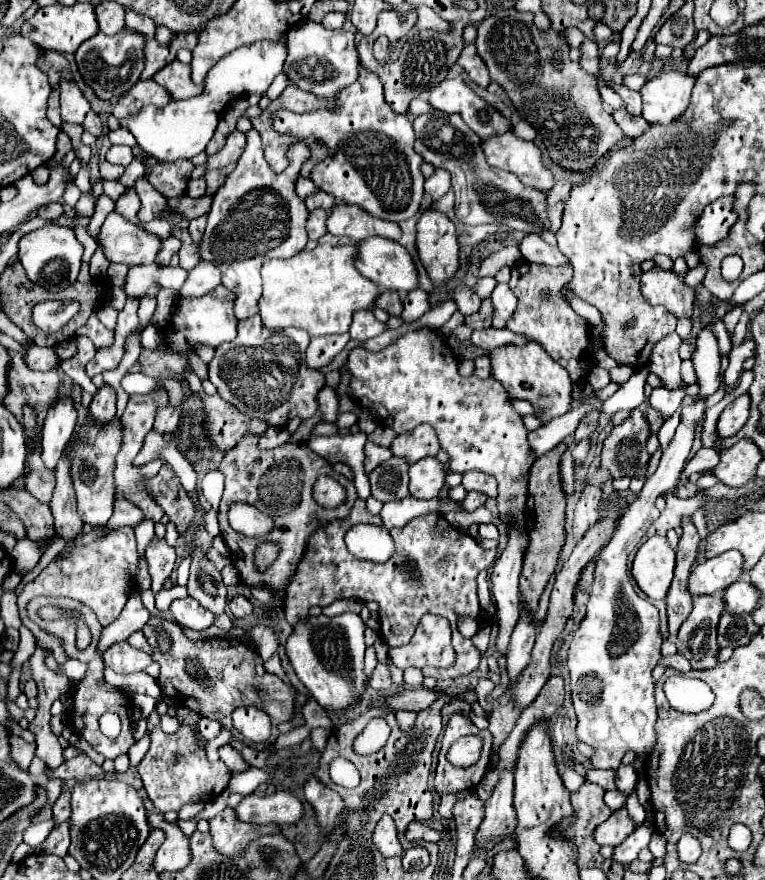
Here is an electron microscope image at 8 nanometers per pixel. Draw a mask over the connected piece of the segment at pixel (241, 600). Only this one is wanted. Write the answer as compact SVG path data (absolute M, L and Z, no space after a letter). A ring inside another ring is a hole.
M235 594L233 602L229 602L229 610L231 610L233 618L245 618L245 616L249 616L253 612L253 606L245 596Z

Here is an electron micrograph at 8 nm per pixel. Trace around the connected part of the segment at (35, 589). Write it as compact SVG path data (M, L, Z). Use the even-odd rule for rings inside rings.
M131 526L111 532L101 542L89 546L71 546L71 552L65 552L61 558L53 560L35 580L25 582L19 594L19 615L23 626L29 626L31 620L25 614L25 606L35 596L69 596L87 604L99 618L103 626L109 626L123 610L131 592L135 590L135 576L139 570L137 542Z

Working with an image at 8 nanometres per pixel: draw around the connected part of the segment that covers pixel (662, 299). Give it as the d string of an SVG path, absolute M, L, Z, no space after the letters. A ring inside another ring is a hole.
M655 266L641 278L641 292L651 304L663 304L677 318L691 318L695 308L695 288L683 284L683 276Z

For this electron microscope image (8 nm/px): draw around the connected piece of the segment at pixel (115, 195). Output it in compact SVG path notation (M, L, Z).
M103 180L103 186L105 186L105 194L107 194L113 202L117 202L117 200L125 194L125 188L123 188L121 182L109 182L109 180Z

